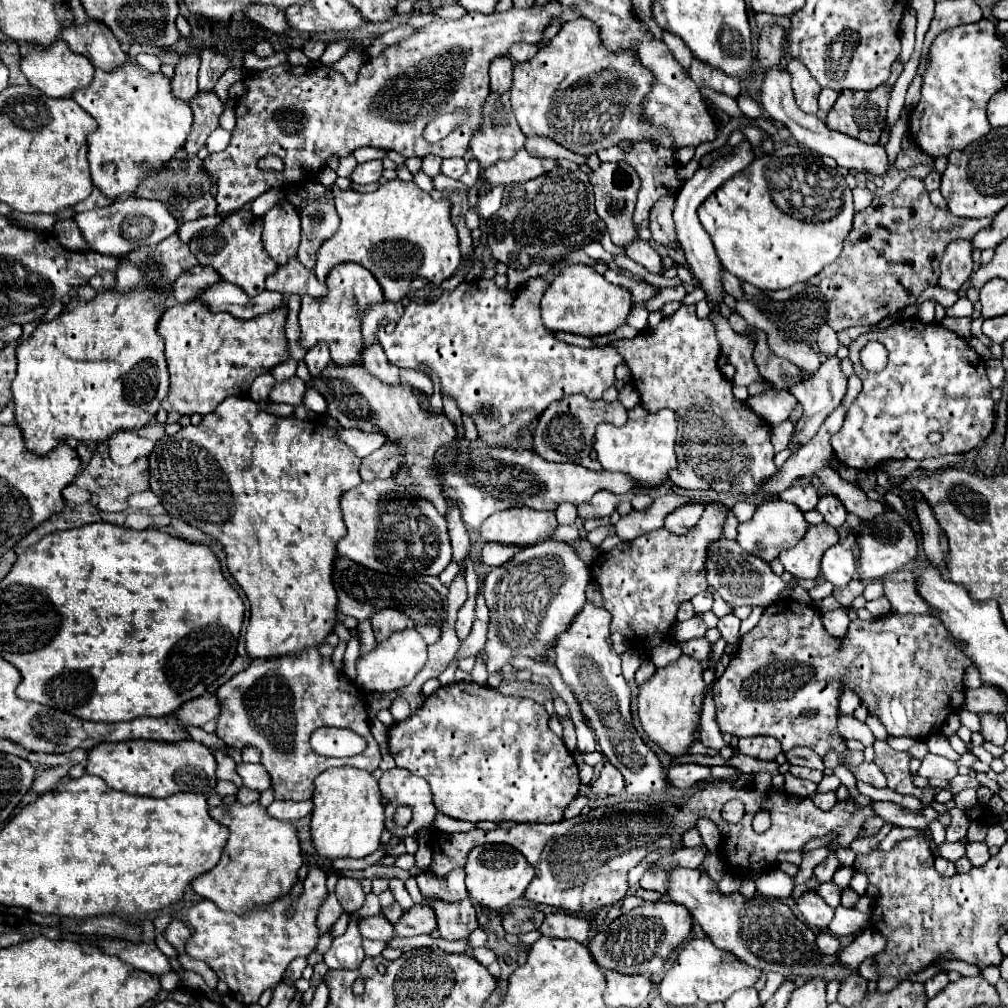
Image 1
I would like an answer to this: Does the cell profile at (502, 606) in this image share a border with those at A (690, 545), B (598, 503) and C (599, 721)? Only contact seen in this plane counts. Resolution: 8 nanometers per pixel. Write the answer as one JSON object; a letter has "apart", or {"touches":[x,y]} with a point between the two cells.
{"A":{"touches":[589,573]},"B":"apart","C":{"touches":[568,626]}}

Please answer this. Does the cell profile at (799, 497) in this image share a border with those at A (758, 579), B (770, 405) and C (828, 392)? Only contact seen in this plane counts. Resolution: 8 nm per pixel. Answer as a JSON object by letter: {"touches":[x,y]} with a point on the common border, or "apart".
{"A":"apart","B":"apart","C":"apart"}

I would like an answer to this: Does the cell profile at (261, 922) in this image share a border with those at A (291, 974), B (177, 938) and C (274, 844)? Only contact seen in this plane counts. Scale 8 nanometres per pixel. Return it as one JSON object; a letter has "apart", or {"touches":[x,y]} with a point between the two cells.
{"A":{"touches":[291,962]},"B":{"touches":[189,933]},"C":{"touches":[248,910]}}

